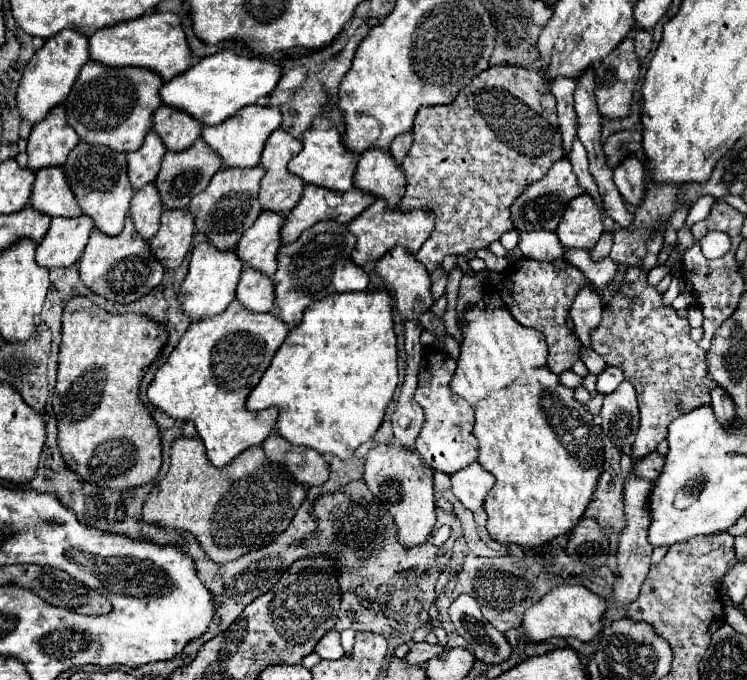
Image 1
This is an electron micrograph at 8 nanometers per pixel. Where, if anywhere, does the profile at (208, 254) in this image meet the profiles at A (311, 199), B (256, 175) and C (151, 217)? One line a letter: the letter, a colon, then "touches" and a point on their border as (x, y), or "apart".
A: apart
B: touches (214, 246)
C: apart

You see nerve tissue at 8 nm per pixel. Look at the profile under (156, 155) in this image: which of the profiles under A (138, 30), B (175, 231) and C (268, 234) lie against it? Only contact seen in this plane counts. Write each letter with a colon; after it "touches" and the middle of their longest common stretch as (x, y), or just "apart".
A: apart
B: apart
C: apart

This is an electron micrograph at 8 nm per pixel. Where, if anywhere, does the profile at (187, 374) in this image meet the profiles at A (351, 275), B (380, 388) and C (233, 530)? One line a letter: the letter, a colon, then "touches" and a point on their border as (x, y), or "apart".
A: touches (283, 321)
B: touches (258, 383)
C: touches (227, 464)

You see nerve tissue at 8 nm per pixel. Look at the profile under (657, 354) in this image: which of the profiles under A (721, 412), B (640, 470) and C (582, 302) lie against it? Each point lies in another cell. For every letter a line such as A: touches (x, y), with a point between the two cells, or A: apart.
A: touches (710, 393)
B: touches (644, 455)
C: touches (596, 325)

